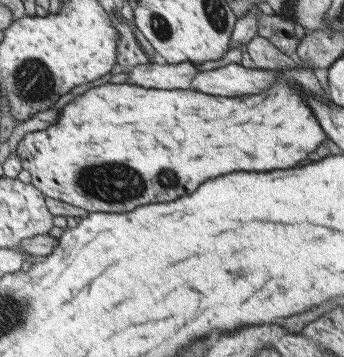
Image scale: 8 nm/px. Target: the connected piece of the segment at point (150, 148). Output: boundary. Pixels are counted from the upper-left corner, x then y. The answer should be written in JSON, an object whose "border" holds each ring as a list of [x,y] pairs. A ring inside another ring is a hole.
{"border":[[[298,65],[293,69],[276,69],[276,73],[279,75],[277,81],[272,87],[268,88],[268,91],[264,91],[262,95],[252,95],[252,97],[242,97],[242,99],[230,99],[230,97],[214,97],[214,95],[206,95],[206,93],[200,93],[200,91],[190,91],[190,89],[182,89],[182,91],[162,91],[162,89],[146,89],[138,84],[132,85],[123,83],[122,85],[104,85],[104,87],[96,86],[84,95],[80,95],[74,103],[66,105],[64,113],[60,116],[59,122],[52,125],[46,130],[36,131],[28,134],[18,146],[18,154],[22,156],[23,166],[28,170],[33,178],[33,184],[38,189],[43,190],[48,197],[59,199],[83,207],[91,213],[98,212],[111,212],[108,201],[102,201],[94,195],[88,195],[84,193],[84,189],[80,187],[80,175],[84,175],[84,171],[88,167],[98,167],[98,165],[106,165],[106,163],[120,163],[120,165],[126,165],[130,169],[140,169],[142,167],[150,167],[150,169],[144,169],[144,171],[152,171],[152,177],[160,175],[160,183],[162,185],[168,185],[168,187],[174,187],[178,181],[180,185],[202,185],[204,181],[210,181],[212,177],[222,177],[226,173],[232,173],[232,171],[272,171],[272,169],[290,169],[294,165],[298,165],[300,161],[304,161],[308,157],[308,153],[316,151],[326,137],[327,132],[322,128],[320,121],[316,114],[309,106],[310,97],[322,97],[322,99],[328,100],[325,90],[322,88],[322,83],[318,80],[318,77],[314,74],[313,68],[309,66]]]}

